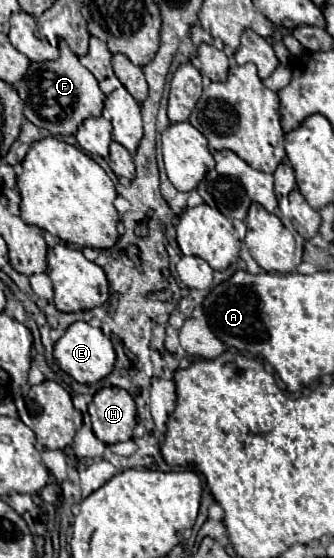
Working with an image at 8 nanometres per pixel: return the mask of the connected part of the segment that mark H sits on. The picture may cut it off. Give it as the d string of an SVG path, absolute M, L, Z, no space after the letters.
M102 387L94 395L87 410L96 437L106 445L132 439L132 429L136 427L136 405L134 399L120 387Z

